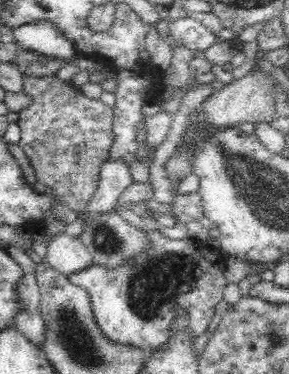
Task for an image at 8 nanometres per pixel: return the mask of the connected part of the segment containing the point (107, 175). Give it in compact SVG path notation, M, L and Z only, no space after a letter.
M115 157L108 158L102 165L99 173L99 184L88 205L75 221L65 225L65 231L75 237L80 236L82 225L90 213L106 213L115 210L117 199L131 183L129 164Z

